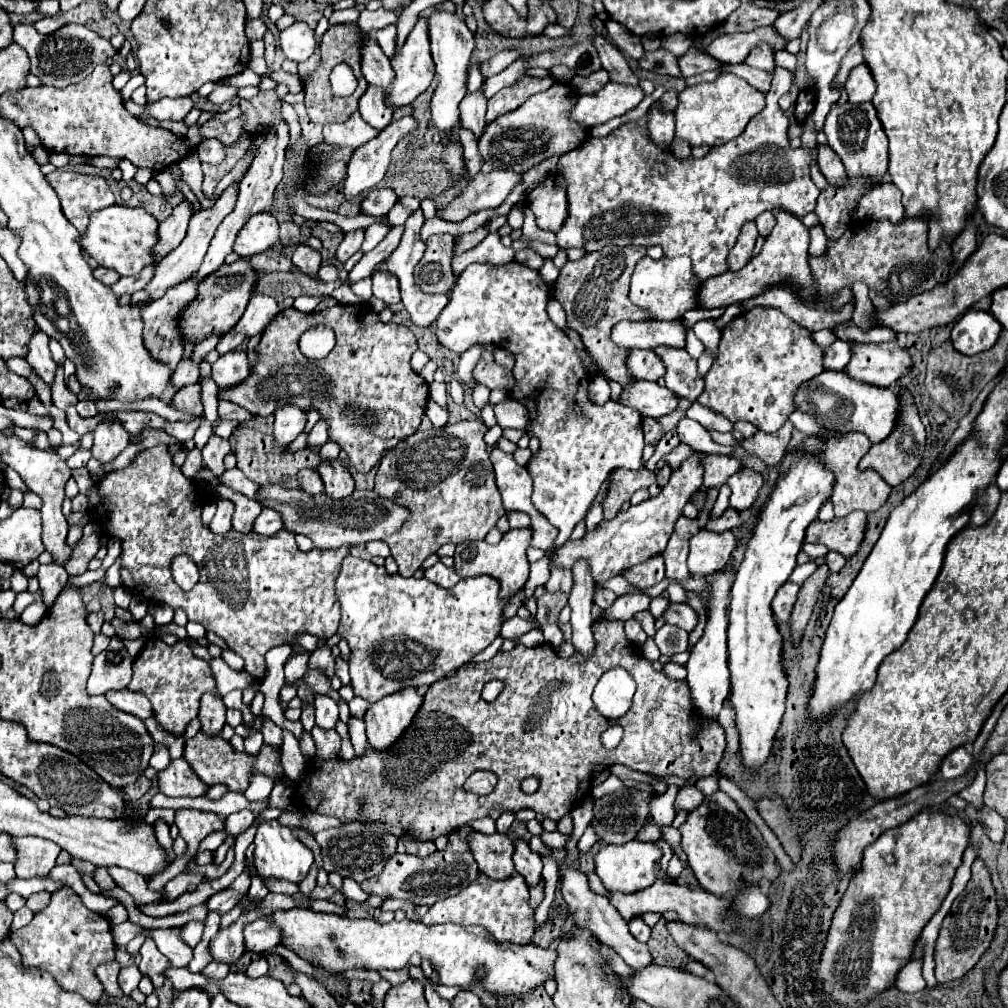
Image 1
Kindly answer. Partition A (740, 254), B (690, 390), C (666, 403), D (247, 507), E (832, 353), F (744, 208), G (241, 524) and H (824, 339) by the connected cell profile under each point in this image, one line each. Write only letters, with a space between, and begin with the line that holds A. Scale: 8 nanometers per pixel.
A
B
C
D G
E
F
H

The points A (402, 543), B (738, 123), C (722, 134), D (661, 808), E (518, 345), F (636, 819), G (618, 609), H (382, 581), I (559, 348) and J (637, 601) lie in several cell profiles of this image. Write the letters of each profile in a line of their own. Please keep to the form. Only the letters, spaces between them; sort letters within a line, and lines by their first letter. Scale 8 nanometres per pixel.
A
B C
D
E I
F
G J
H

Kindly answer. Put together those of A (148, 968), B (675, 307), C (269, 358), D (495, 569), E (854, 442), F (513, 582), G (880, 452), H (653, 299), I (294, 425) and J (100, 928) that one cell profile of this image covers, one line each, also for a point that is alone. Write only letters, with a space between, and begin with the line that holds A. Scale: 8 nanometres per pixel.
A
B H
C
D F
E
G
I
J

